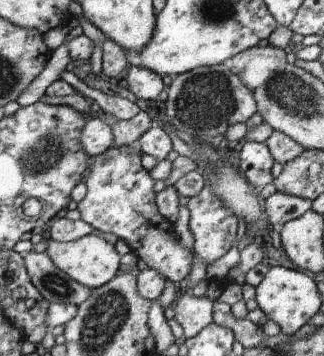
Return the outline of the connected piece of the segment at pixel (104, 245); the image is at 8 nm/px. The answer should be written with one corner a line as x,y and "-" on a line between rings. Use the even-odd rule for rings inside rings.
90,234
71,242
55,242
54,240
49,240
49,247
47,247
45,253
60,271
69,275
74,281
95,289
108,283
111,279
115,278
115,273
119,273
117,269
122,264
119,255
117,255
118,252
115,249
103,237

